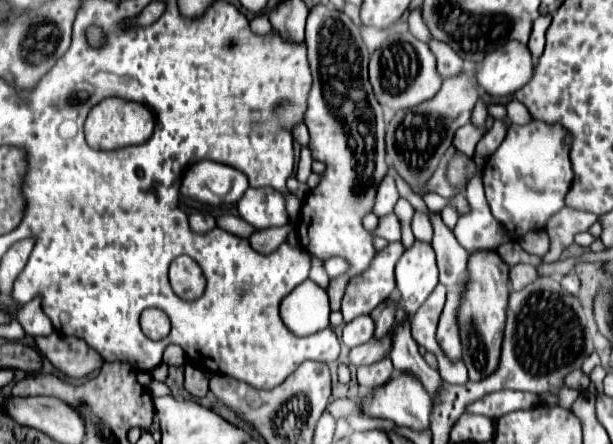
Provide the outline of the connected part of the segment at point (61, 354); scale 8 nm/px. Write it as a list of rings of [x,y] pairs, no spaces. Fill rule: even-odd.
[[[53,332],[51,336],[35,338],[35,342],[49,362],[69,378],[83,378],[101,368],[101,356],[85,340]]]

